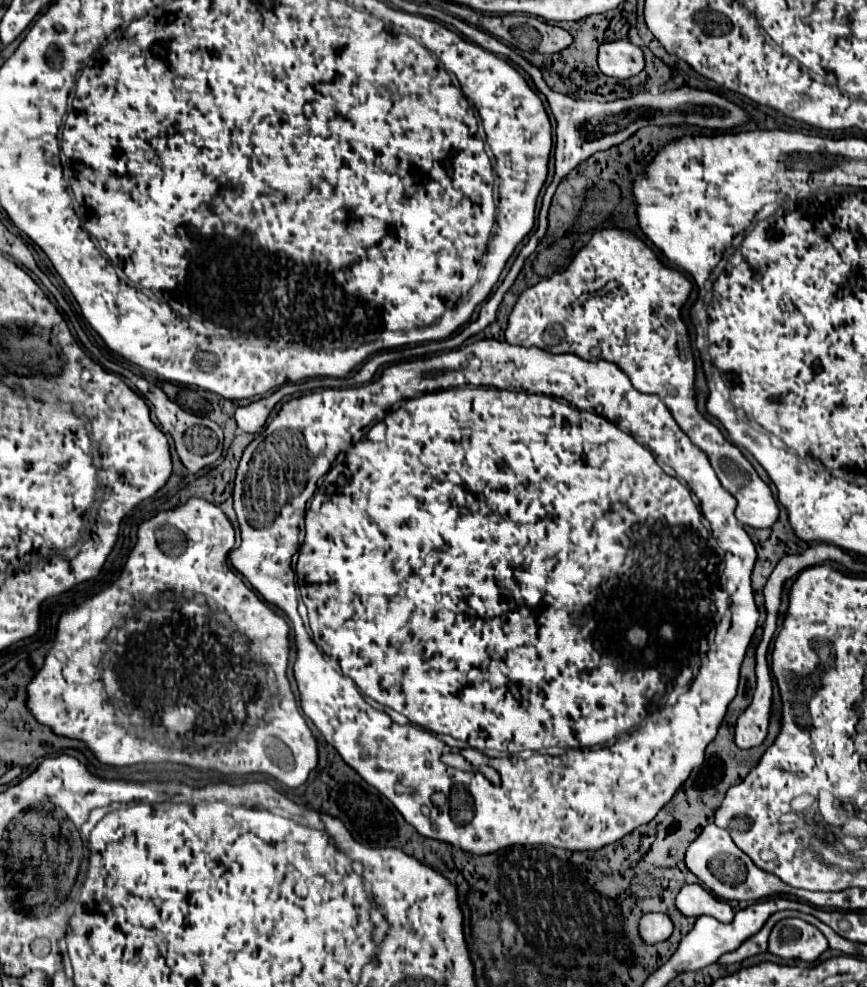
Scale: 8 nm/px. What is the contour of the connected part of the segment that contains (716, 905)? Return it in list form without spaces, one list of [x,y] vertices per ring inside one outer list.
[[[685,885],[677,895],[677,907],[685,915],[711,915],[721,923],[733,921],[733,909],[729,903],[719,901],[711,891],[703,885]]]

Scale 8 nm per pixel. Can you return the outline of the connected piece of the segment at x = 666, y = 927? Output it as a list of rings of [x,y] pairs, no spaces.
[[[647,913],[639,921],[639,933],[645,943],[659,943],[673,933],[673,923],[665,913]]]

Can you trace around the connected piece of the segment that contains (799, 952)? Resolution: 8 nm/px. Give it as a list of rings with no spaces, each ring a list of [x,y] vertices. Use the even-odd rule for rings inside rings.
[[[781,919],[769,935],[769,951],[783,959],[801,959],[811,963],[825,949],[825,935],[803,919]]]

